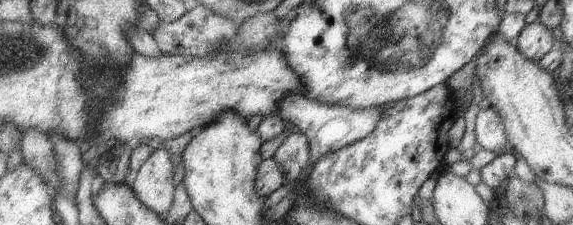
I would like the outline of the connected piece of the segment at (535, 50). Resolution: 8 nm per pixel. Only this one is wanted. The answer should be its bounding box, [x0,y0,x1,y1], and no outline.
[516,18,555,62]

